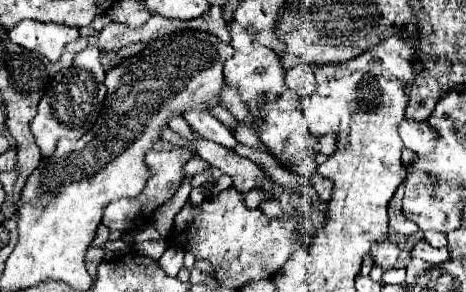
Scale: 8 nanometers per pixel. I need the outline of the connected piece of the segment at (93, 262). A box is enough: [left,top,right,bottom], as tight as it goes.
[85,246,103,276]

